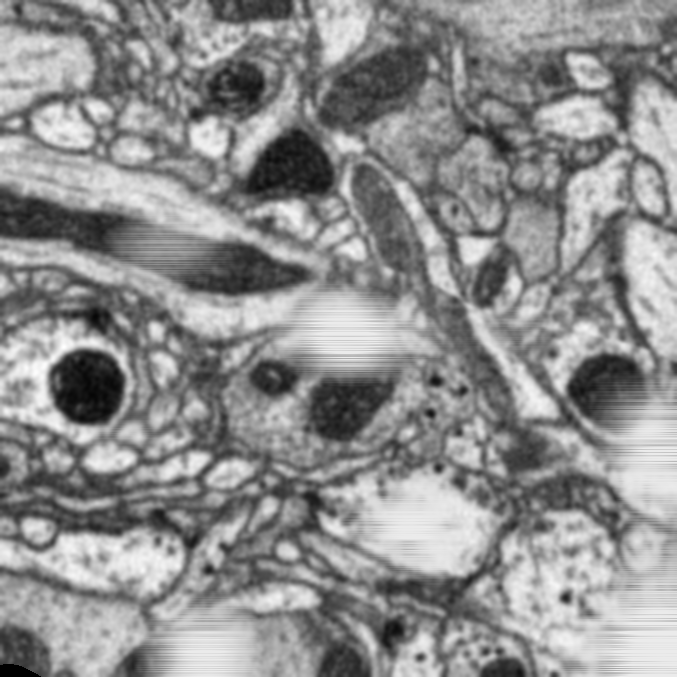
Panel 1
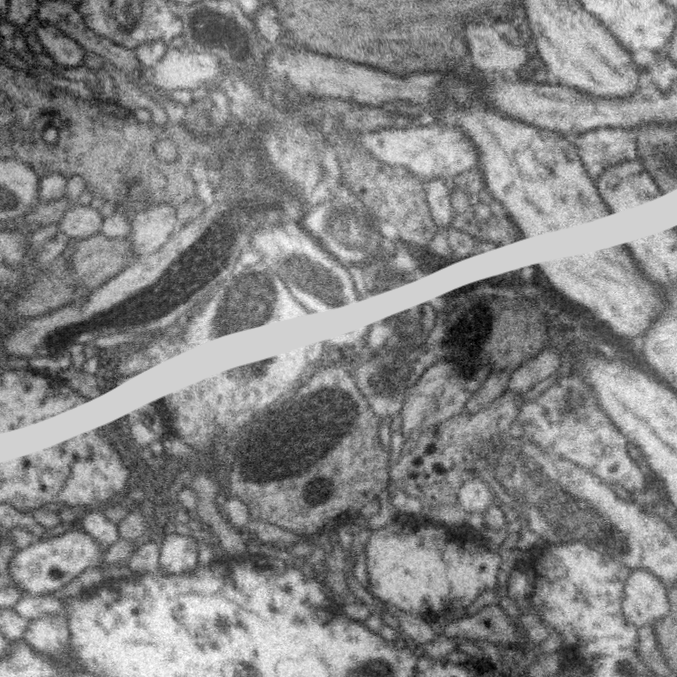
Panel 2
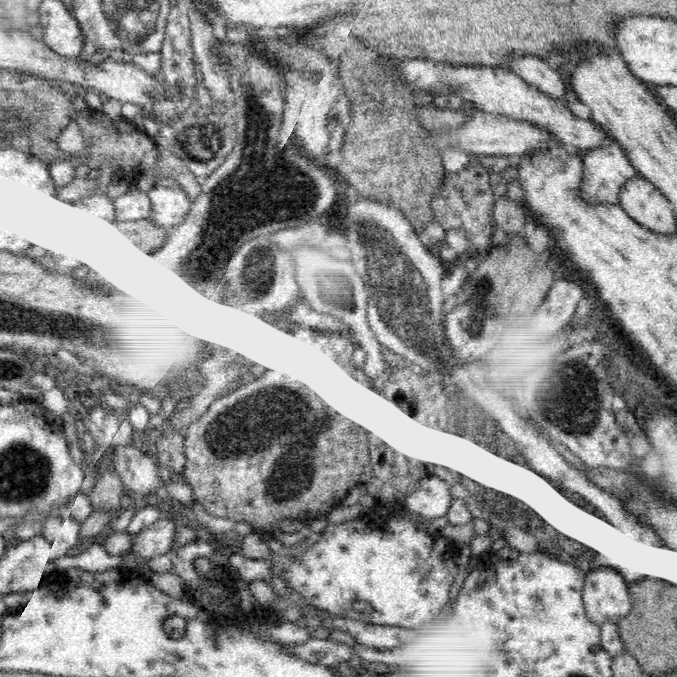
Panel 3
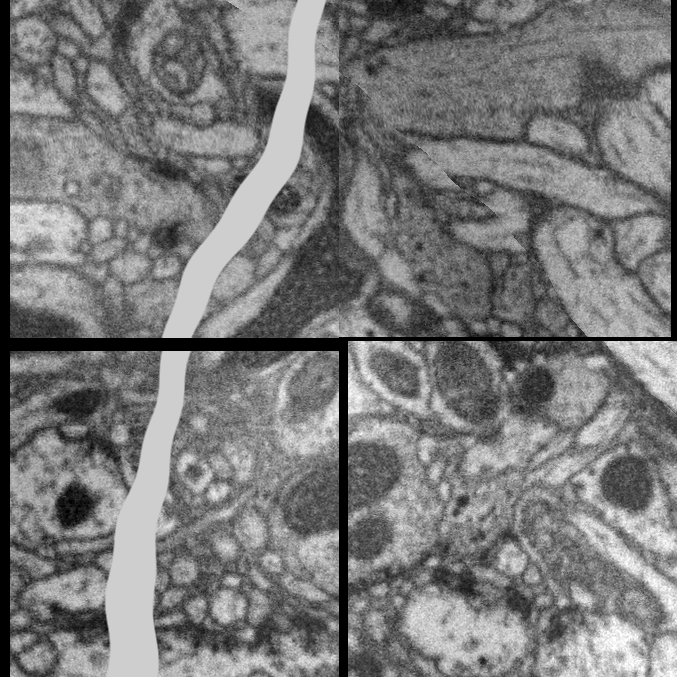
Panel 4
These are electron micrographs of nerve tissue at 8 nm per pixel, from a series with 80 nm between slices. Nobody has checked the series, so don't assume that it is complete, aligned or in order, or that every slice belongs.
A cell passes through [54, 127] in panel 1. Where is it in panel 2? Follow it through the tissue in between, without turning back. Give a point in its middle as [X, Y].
[0, 191]

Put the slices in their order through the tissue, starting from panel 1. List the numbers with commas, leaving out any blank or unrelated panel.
1, 3, 4, 2

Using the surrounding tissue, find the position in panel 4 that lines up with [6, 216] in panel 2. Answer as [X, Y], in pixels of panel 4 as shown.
[44, 258]

